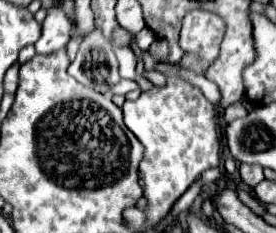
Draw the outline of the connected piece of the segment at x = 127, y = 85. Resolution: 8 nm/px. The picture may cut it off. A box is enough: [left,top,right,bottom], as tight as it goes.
[111,79,139,95]

